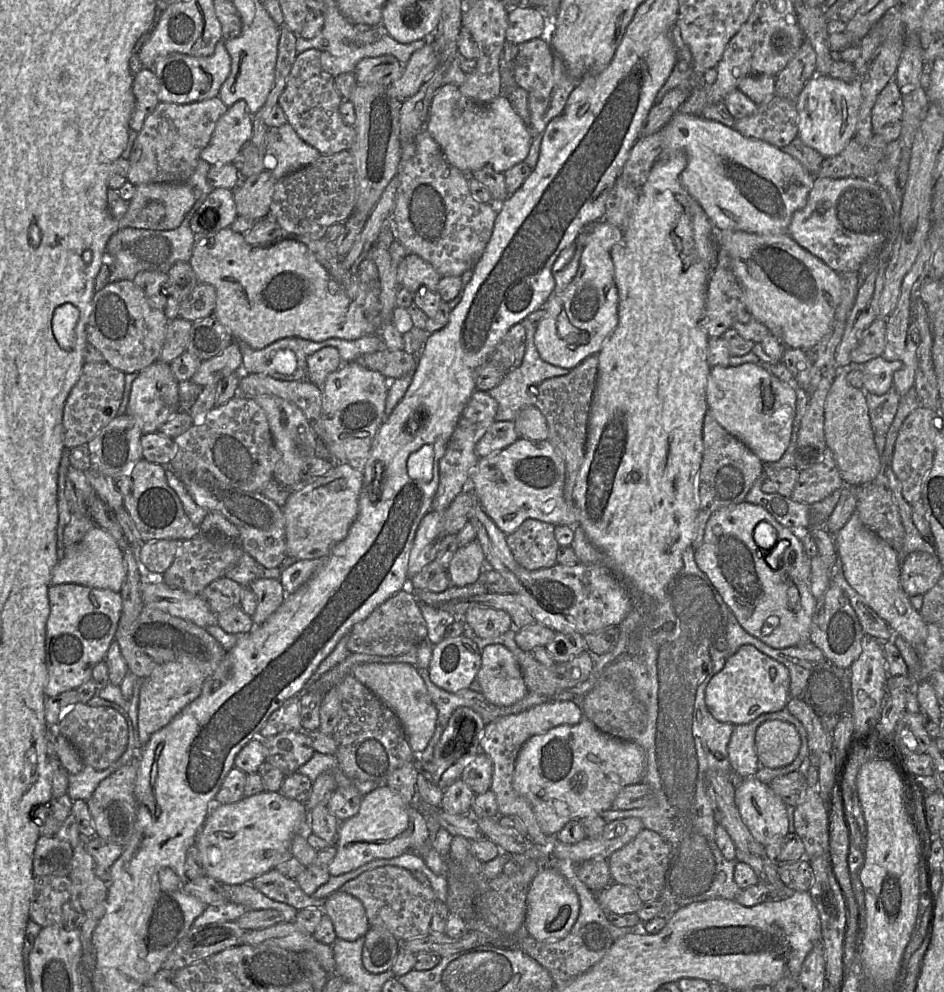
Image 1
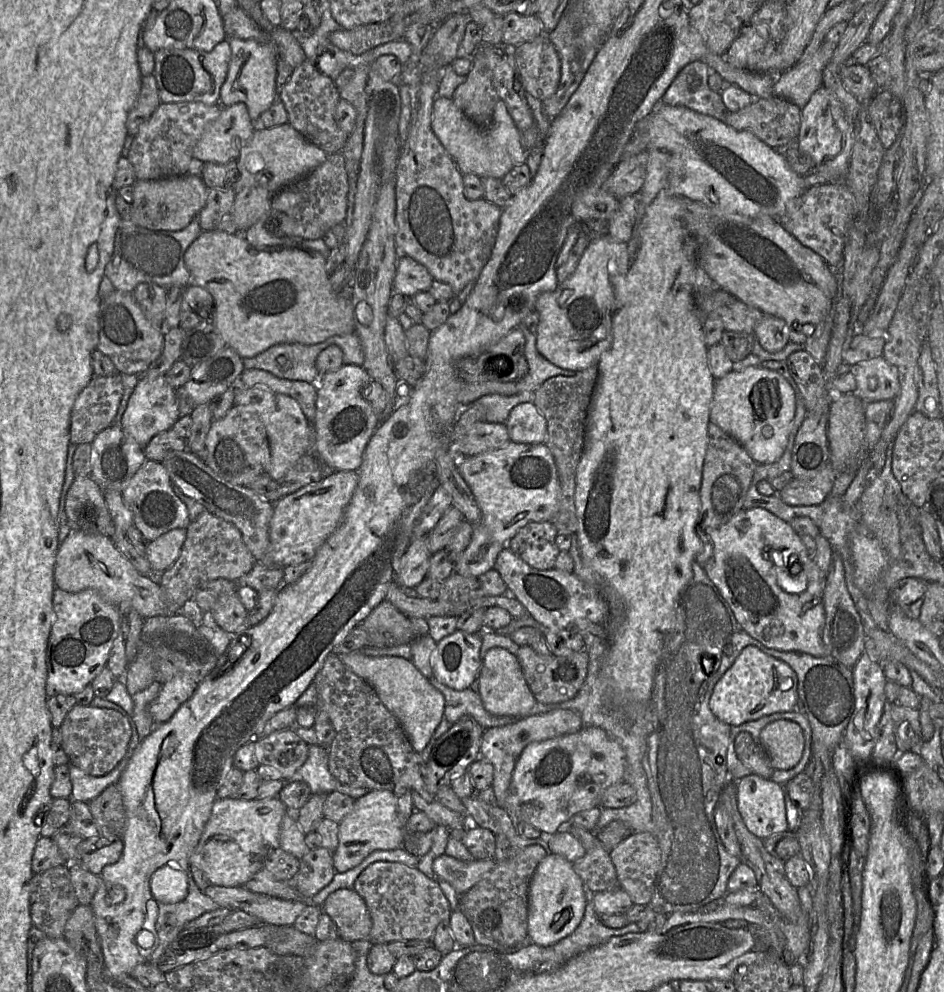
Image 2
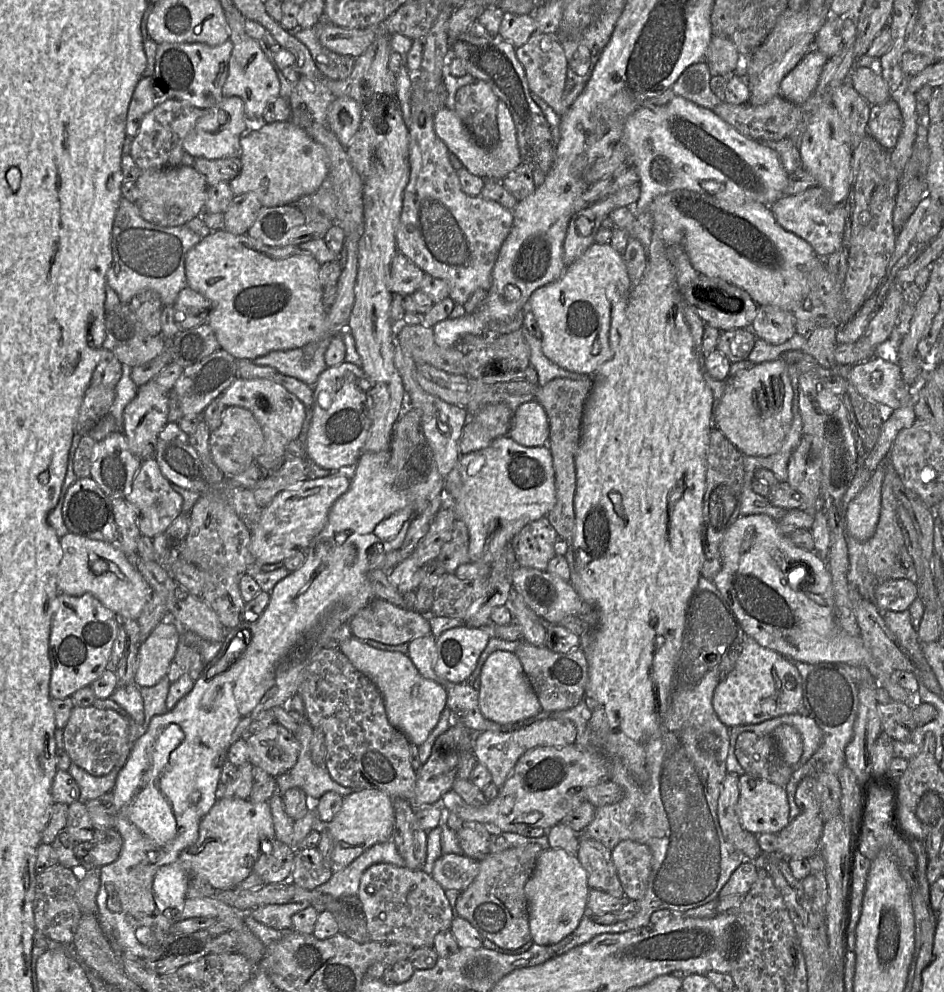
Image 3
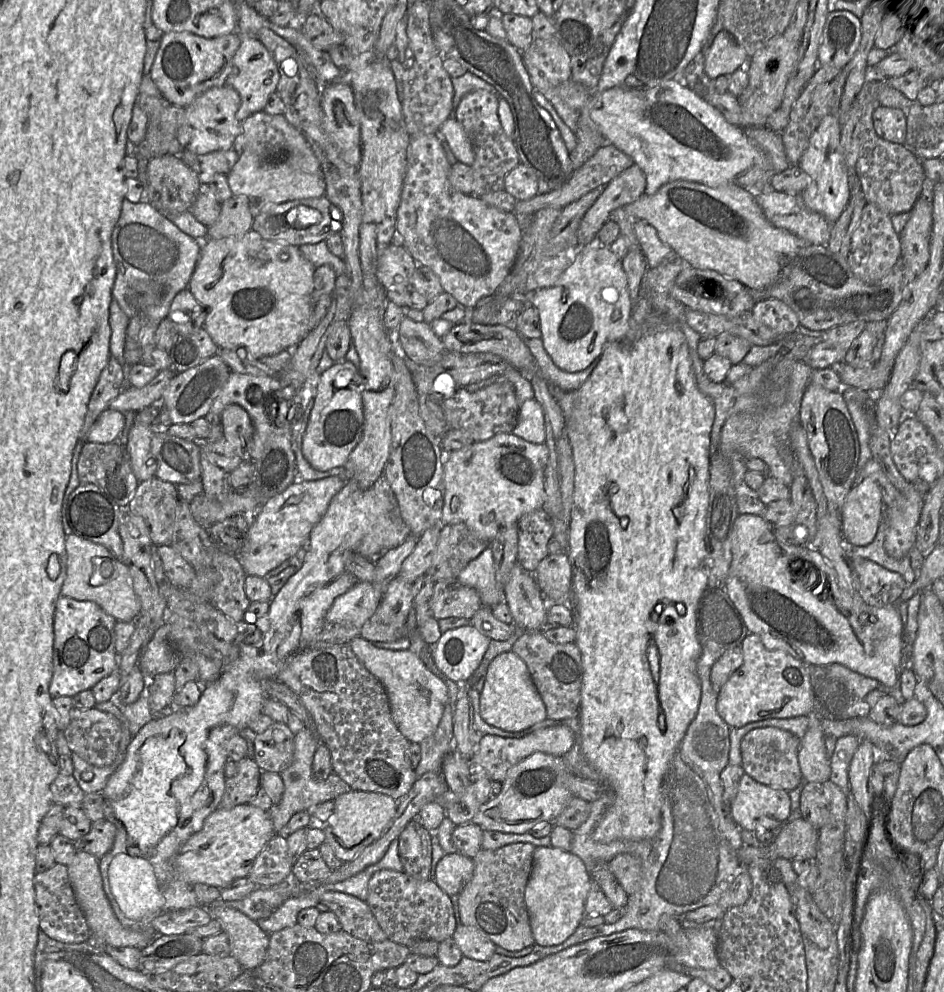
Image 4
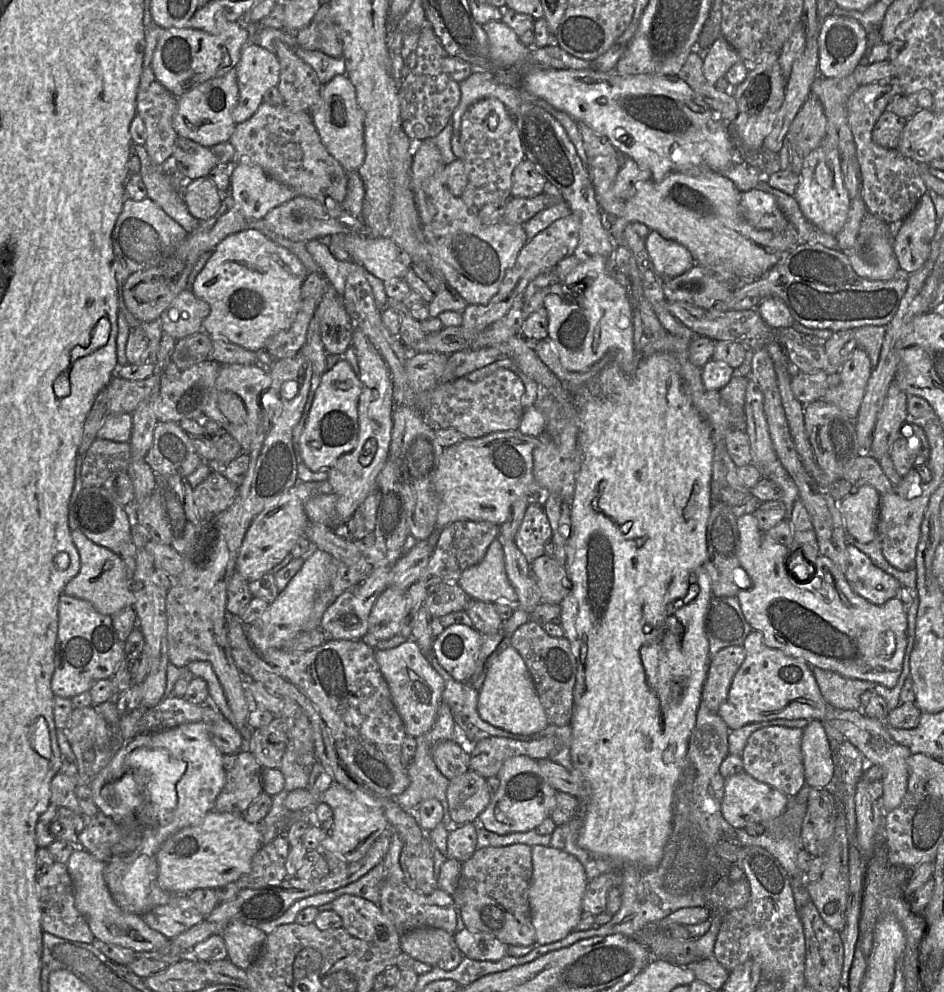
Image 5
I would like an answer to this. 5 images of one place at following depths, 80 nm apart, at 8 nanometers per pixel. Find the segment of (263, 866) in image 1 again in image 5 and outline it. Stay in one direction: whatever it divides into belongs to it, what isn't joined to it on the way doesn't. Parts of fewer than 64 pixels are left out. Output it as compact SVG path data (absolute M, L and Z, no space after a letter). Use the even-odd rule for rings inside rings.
M212 810L199 825L183 828L163 842L156 854L157 883L159 887L170 893L189 894L195 889L215 889L230 882L236 882L242 875L250 871L252 858L261 847L259 825L245 820L243 814Z

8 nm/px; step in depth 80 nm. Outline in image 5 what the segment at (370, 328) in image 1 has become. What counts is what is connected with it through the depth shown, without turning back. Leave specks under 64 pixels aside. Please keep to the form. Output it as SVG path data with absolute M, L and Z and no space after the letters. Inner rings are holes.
M244 229L229 235L214 248L193 283L195 296L210 307L203 321L203 331L212 338L225 338L252 352L265 349L271 337L288 329L294 322L300 308L301 288L308 274L297 256L256 229Z

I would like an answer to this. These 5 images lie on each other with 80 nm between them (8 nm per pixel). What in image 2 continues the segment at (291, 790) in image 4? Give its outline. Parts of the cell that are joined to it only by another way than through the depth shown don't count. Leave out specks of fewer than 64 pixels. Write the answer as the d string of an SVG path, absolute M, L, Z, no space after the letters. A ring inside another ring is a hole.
M309 745L305 763L286 782L304 782L312 794L334 791L346 794L353 799L364 796L369 791L365 788L352 787L339 782L328 768L328 749L321 745Z

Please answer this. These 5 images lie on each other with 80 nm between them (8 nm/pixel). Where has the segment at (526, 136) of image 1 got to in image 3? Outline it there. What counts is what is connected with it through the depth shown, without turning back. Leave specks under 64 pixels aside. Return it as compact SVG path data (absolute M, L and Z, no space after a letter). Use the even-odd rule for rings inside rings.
M501 100L497 104L499 139L491 148L481 146L471 135L455 110L450 110L447 106L439 109L433 116L433 124L437 136L445 143L448 151L453 153L460 160L462 167L473 175L483 179L501 181L522 163L514 121L508 107Z

